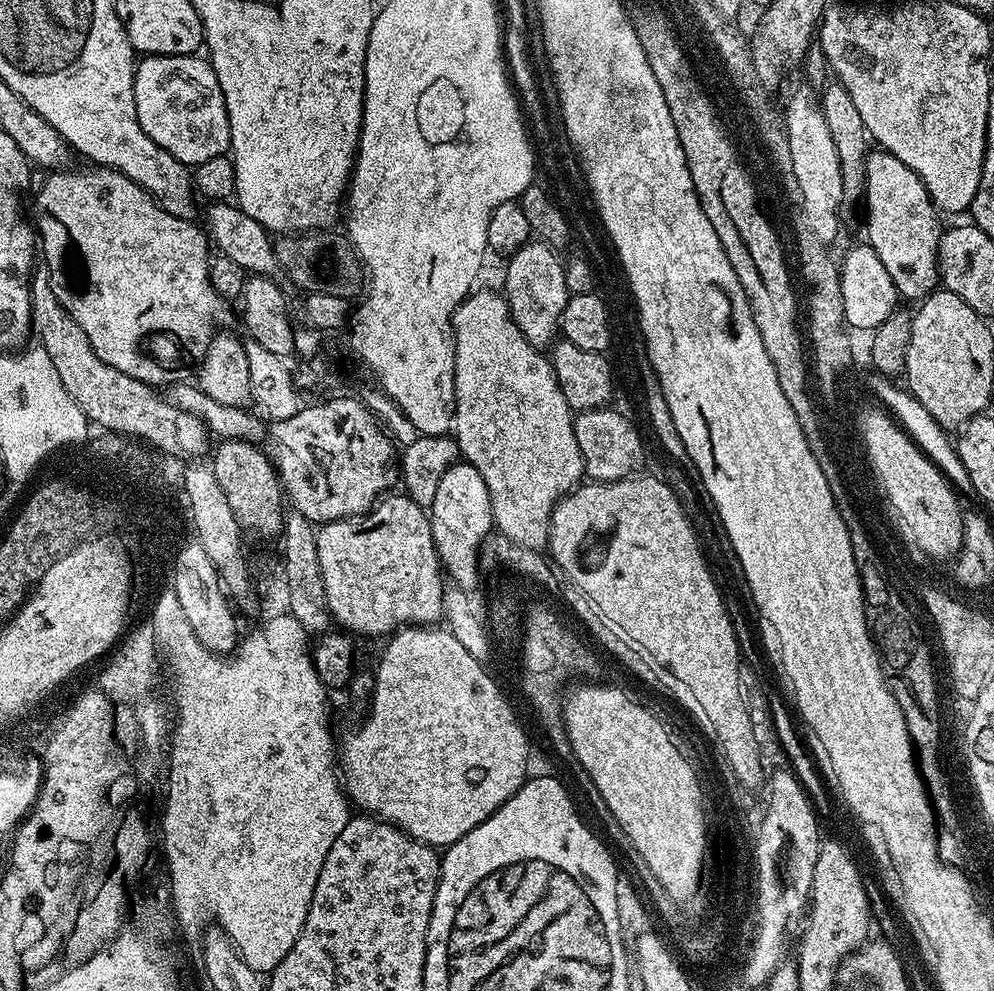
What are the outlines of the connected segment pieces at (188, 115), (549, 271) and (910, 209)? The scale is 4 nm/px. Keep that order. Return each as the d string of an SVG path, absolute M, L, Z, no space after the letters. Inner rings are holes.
M199 55L190 56L144 56L136 64L134 78L134 102L138 122L142 130L162 150L174 154L178 162L185 166L195 166L207 162L210 158L218 158L229 151L232 139L230 138L230 118L224 101L222 86L218 86L218 78L214 74L211 63L207 59L199 60Z
M529 240L509 255L502 287L512 321L518 330L522 330L526 342L541 350L547 349L557 339L560 315L570 295L565 280L565 265L556 254L557 251L546 242Z
M883 150L869 151L862 204L868 207L867 243L872 245L878 258L882 258L882 266L886 266L886 274L890 274L897 293L913 302L931 296L937 291L940 280L936 255L942 223L938 209L918 174L914 174L906 162L894 158L894 154Z

